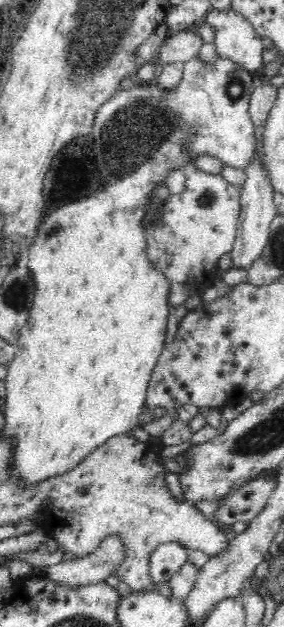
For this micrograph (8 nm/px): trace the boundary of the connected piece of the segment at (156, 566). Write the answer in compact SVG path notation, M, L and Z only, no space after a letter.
M164 542L151 551L148 575L155 586L166 583L187 560L186 547L178 542Z

